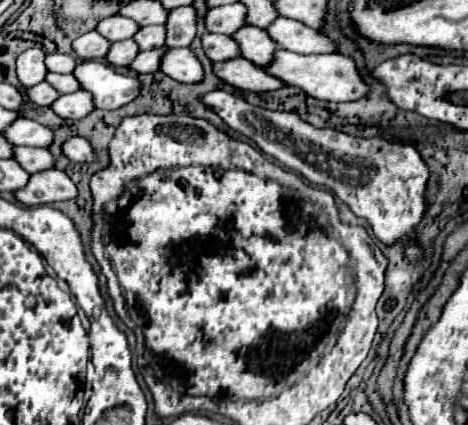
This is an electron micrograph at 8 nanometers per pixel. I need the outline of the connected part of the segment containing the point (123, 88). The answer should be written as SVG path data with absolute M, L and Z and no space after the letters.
M85 60L77 64L73 76L83 90L91 92L93 106L101 110L117 110L129 104L141 88L139 80L117 74L109 64L97 60Z

